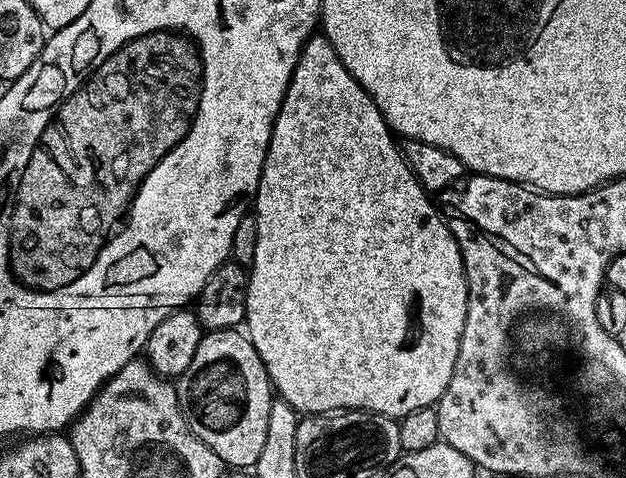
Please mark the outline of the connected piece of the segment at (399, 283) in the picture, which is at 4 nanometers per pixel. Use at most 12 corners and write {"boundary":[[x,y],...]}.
{"boundary":[[323,33],[256,189],[246,333],[301,415],[450,384],[464,261]]}

